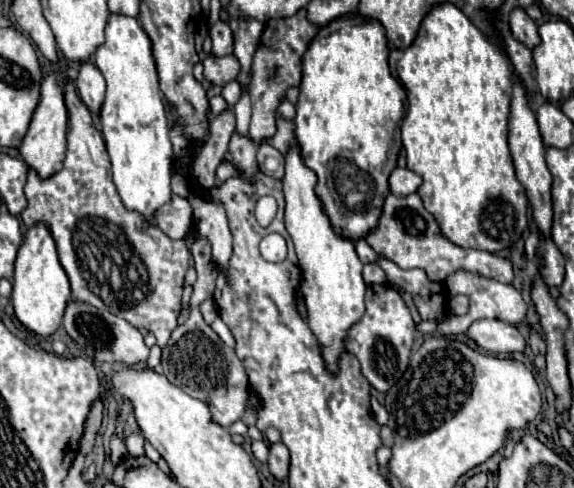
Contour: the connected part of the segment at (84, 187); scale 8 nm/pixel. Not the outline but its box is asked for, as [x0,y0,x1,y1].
[21,80,189,346]

